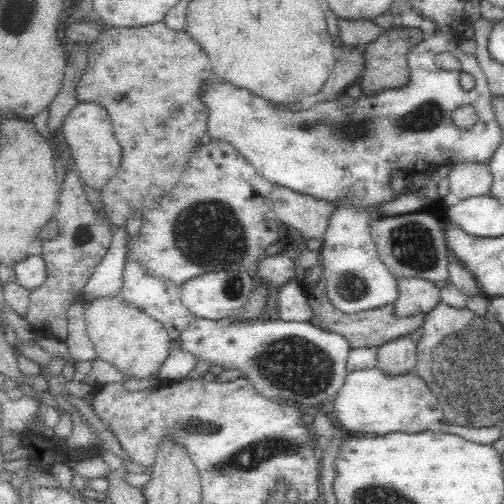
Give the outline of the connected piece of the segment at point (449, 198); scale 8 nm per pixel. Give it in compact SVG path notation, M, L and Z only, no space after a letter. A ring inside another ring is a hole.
M489 163L455 164L448 177L449 193L438 201L438 204L444 208L470 196L488 195L493 183Z

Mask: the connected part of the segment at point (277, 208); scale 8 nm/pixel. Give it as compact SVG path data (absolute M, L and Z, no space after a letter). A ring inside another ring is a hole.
M273 185L270 196L276 219L300 231L306 239L323 240L336 205L285 186Z

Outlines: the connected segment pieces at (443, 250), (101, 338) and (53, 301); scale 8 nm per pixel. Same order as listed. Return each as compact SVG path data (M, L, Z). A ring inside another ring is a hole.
M429 209L390 217L376 216L370 226L370 235L376 243L382 262L397 279L416 277L439 284L448 281L448 263L451 258L443 223L436 220Z
M119 295L92 299L84 307L83 315L97 358L114 365L127 378L150 378L158 373L170 354L171 340L162 323L126 303Z
M69 169L66 178L61 183L59 191L58 210L55 220L58 221L58 234L55 239L40 241L37 251L44 257L46 278L44 282L30 290L26 322L30 323L38 336L56 337L64 341L68 336L65 320L70 305L78 296L81 288L88 284L94 269L108 252L113 231L109 222L99 216L99 213L88 201L86 192L80 184L79 174L75 169Z

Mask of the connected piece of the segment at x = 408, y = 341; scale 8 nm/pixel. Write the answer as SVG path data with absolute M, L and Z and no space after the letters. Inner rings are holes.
M410 335L399 336L379 346L376 350L377 367L388 375L399 375L416 367L418 359L417 344Z

